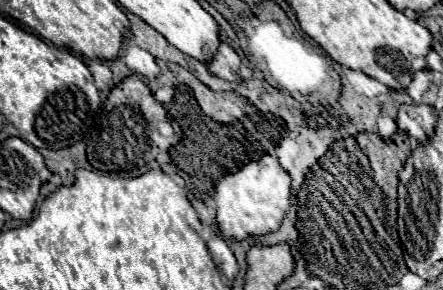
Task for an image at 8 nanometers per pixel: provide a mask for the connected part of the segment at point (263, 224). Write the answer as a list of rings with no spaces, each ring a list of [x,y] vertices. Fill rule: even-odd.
[[[264,155],[236,173],[224,175],[214,187],[216,223],[220,237],[228,241],[244,241],[246,237],[260,237],[280,227],[290,207],[290,175],[278,167],[276,157]]]

